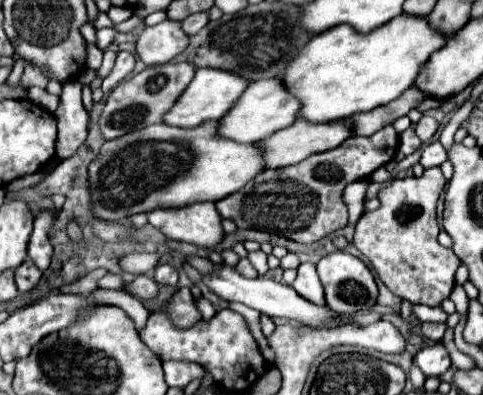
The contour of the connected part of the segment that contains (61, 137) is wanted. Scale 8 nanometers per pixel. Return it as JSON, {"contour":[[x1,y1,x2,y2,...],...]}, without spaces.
{"contour":[[70,81,62,85,60,105,54,111,58,123,58,141,56,141,56,157,66,159,72,155,88,135,88,113,82,105,80,95,82,85,78,81]]}

